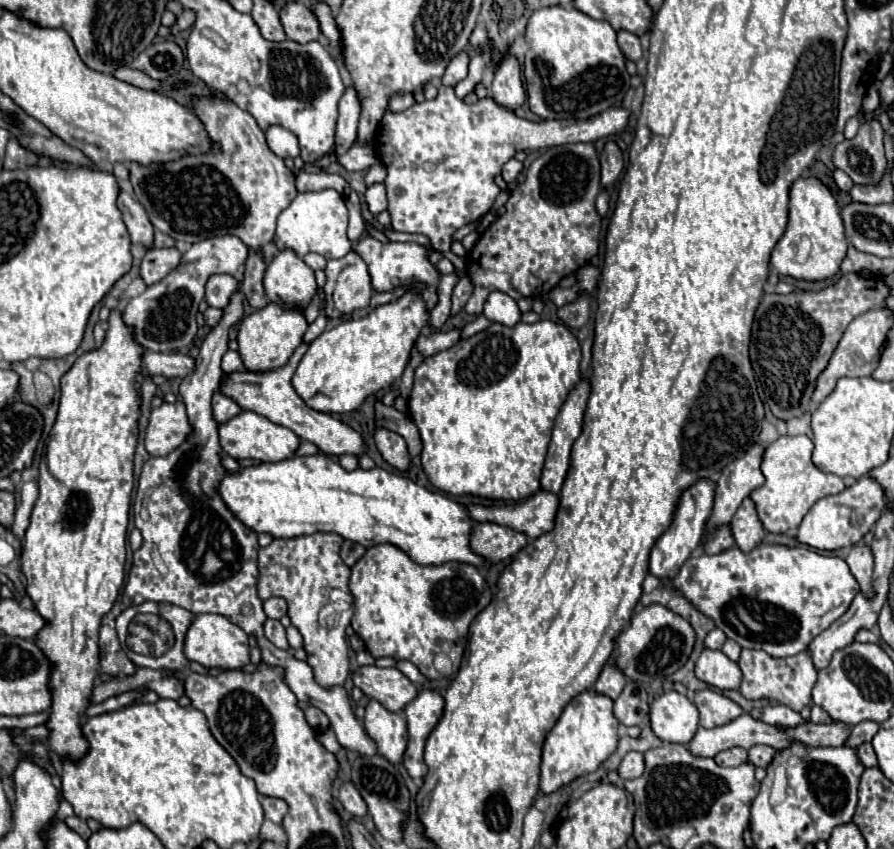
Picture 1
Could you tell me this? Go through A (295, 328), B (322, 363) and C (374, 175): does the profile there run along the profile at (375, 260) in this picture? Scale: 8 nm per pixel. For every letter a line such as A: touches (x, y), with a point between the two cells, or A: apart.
A: apart
B: touches (424, 300)
C: apart

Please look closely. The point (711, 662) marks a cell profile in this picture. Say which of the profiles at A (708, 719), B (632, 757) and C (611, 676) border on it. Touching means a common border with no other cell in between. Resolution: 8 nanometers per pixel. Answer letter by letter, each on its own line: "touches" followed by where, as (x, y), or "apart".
A: touches (714, 688)
B: apart
C: apart

